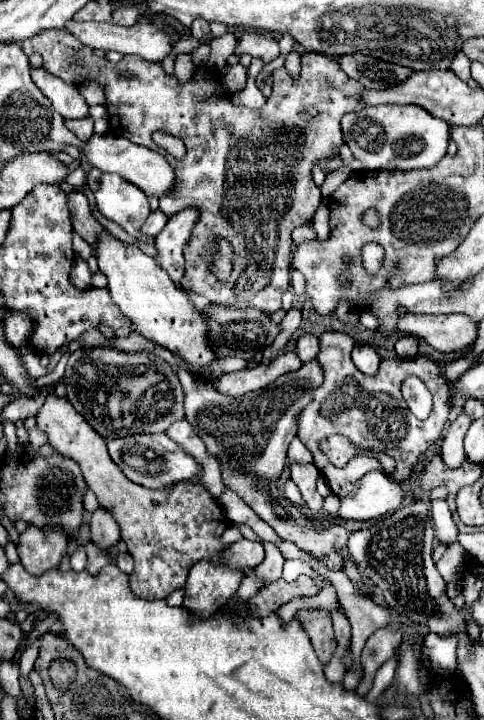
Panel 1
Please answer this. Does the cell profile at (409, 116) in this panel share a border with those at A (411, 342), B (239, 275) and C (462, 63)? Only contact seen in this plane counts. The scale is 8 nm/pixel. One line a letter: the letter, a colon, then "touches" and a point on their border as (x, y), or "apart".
A: apart
B: touches (341, 119)
C: apart

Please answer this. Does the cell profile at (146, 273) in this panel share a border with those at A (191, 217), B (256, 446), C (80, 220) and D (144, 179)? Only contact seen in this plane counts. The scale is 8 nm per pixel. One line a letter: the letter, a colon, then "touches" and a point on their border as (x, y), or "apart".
A: touches (165, 271)
B: touches (167, 350)
C: touches (97, 237)
D: apart

